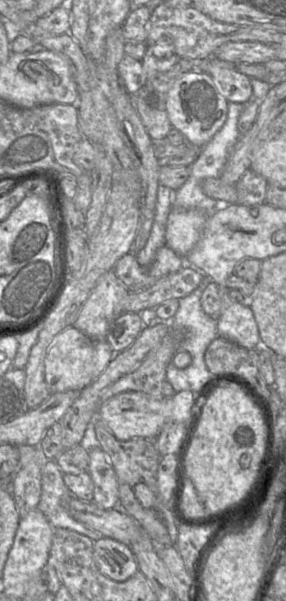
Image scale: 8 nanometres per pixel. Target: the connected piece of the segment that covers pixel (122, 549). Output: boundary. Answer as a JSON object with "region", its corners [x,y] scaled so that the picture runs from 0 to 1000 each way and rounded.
{"region":[[[381,894],[329,902],[325,927],[346,950],[409,968],[434,968],[486,950],[455,908]]]}

